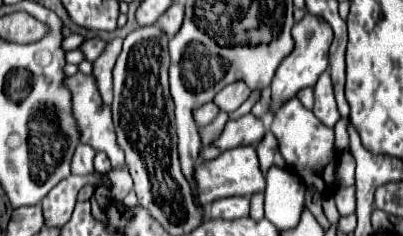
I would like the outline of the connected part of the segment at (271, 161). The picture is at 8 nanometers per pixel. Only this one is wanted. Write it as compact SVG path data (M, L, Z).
M271 131L265 133L265 137L259 141L257 145L257 157L259 157L259 165L263 175L271 169L271 167L281 167L283 165L283 157L279 155L279 147L277 147L277 139Z

